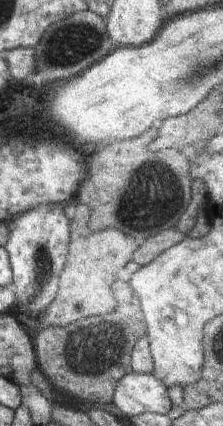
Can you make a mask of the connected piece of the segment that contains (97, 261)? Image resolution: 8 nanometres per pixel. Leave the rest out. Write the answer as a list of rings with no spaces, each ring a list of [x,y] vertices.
[[[83,203],[74,205],[75,211],[71,213],[69,222],[71,229],[68,258],[59,278],[55,299],[36,318],[39,330],[66,326],[76,320],[114,310],[116,298],[112,294],[112,284],[118,280],[116,274],[132,260],[132,254],[138,248],[134,239],[121,230],[107,228],[93,231],[89,227],[91,210]]]

